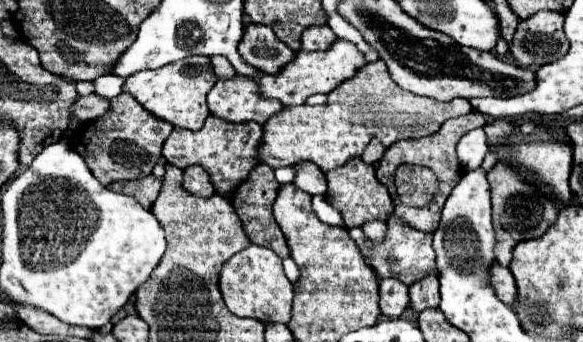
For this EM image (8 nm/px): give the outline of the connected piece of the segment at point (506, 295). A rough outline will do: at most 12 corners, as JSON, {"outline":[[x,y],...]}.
{"outline":[[494,263],[492,283],[498,299],[514,307],[518,299],[514,275]]}

